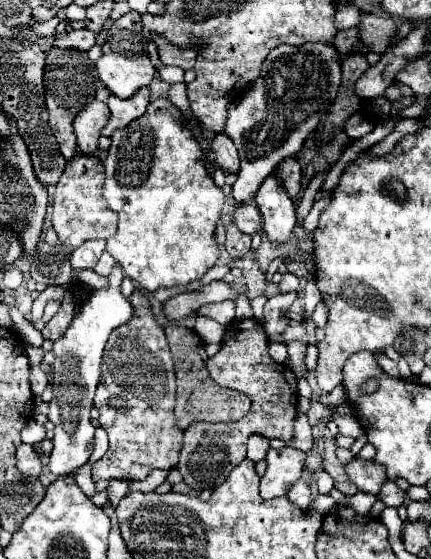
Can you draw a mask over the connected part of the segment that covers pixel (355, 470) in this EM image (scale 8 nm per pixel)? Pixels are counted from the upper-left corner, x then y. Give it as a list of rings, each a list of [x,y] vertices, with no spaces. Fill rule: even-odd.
[[[358,456],[346,466],[346,474],[348,474],[348,480],[354,482],[354,486],[360,492],[368,492],[374,496],[378,496],[378,490],[388,480],[386,468],[382,464],[376,464],[372,460],[360,460]]]

